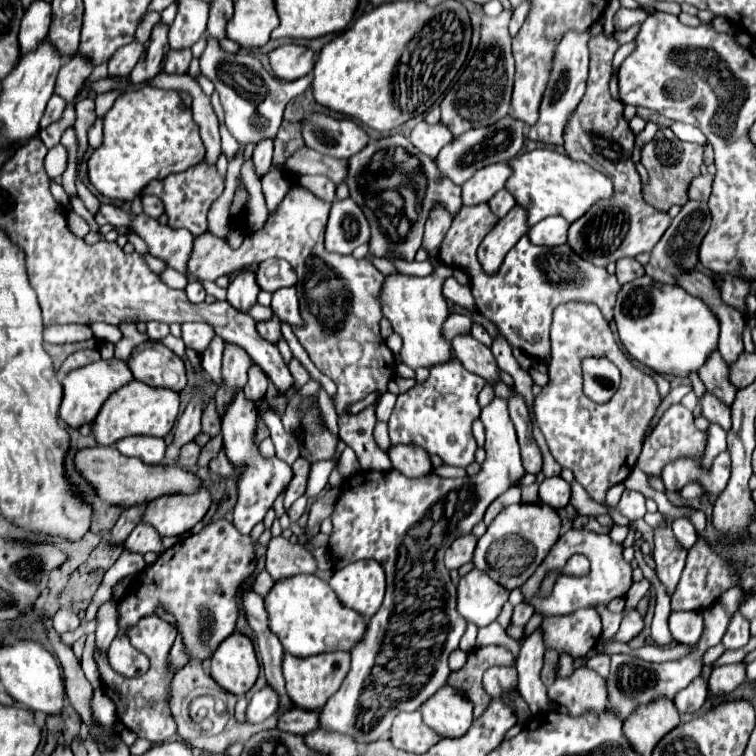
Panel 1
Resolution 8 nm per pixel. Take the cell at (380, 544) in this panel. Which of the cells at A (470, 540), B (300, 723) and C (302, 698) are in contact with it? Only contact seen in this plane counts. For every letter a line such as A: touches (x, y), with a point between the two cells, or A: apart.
A: touches (448, 547)
B: touches (319, 719)
C: touches (341, 682)

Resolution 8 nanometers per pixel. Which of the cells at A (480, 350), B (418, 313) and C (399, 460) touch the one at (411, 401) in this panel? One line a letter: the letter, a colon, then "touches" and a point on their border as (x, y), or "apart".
A: touches (471, 371)
B: touches (443, 363)
C: touches (414, 444)

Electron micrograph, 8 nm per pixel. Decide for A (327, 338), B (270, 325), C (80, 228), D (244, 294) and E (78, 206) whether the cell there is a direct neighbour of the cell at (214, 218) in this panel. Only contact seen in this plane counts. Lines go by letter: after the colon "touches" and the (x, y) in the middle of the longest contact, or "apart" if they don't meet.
A: touches (215, 234)
B: apart
C: apart
D: apart
E: apart

